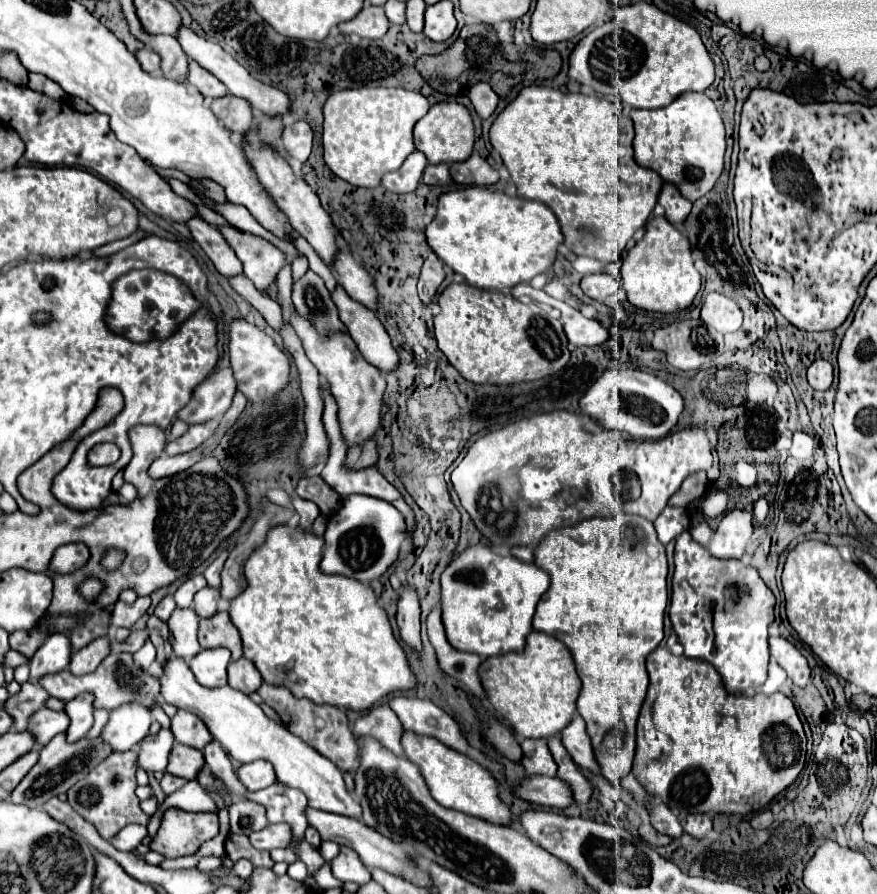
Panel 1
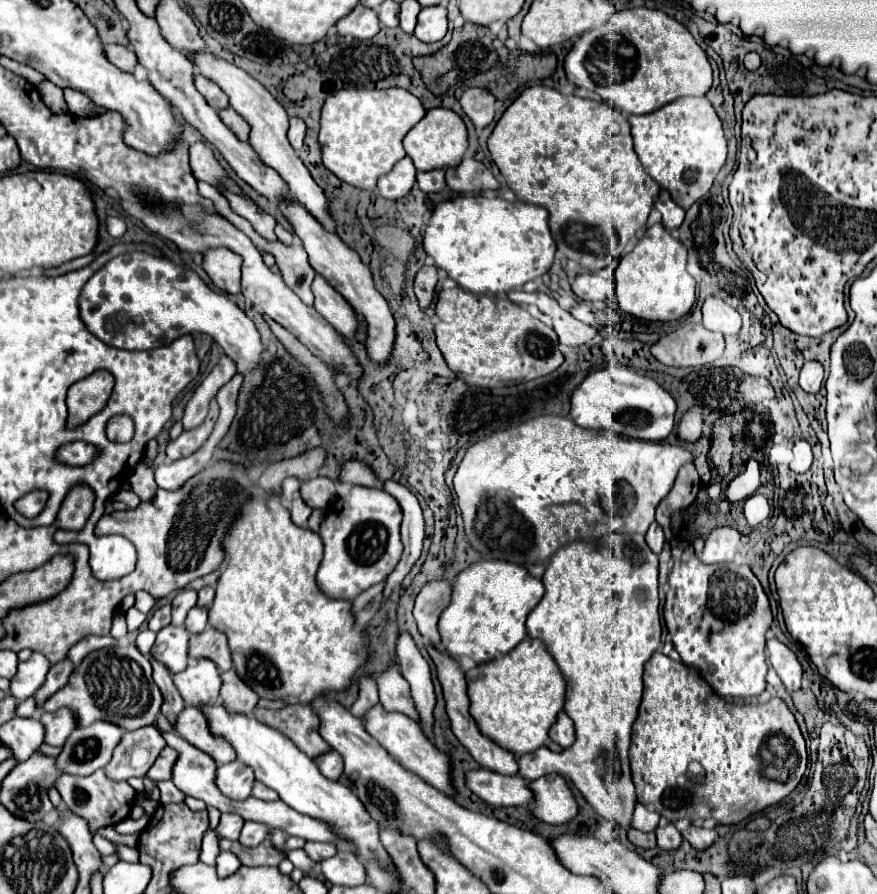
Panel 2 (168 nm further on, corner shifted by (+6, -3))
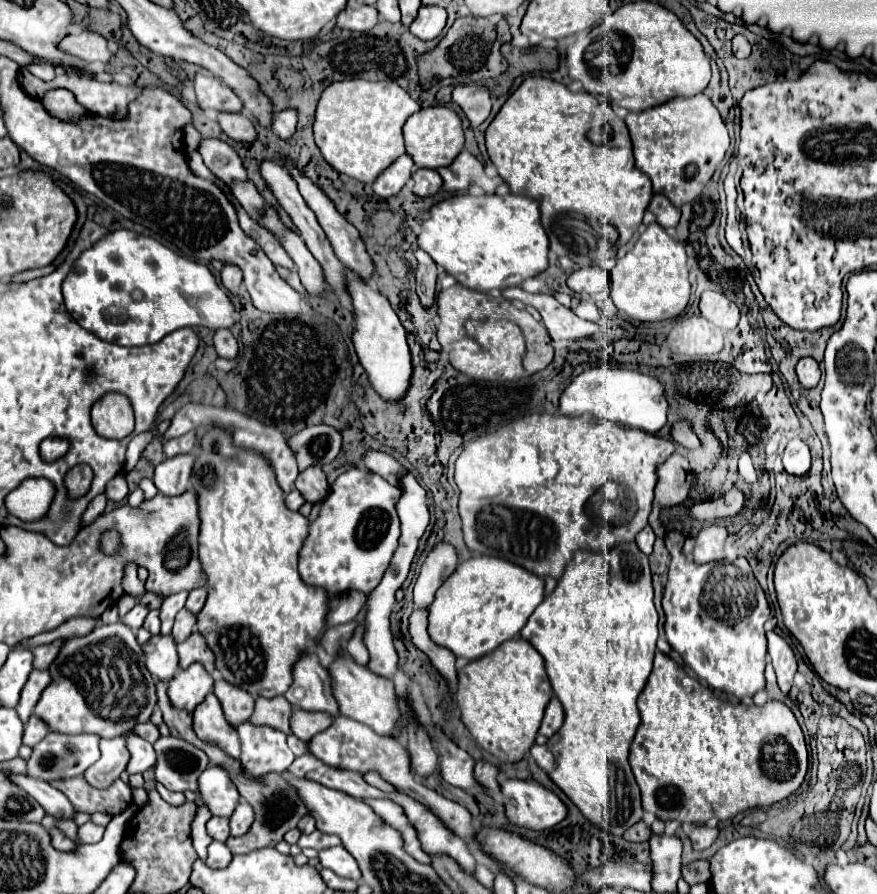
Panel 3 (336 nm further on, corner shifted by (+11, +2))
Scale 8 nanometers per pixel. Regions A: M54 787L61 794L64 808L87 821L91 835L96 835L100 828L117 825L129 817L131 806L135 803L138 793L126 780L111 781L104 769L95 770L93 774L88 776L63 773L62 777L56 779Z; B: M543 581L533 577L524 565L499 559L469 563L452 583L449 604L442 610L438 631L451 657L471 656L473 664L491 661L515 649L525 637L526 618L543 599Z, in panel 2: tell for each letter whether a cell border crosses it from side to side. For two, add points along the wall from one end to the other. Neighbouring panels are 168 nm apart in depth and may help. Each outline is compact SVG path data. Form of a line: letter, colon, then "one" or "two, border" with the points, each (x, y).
A: one
B: one

